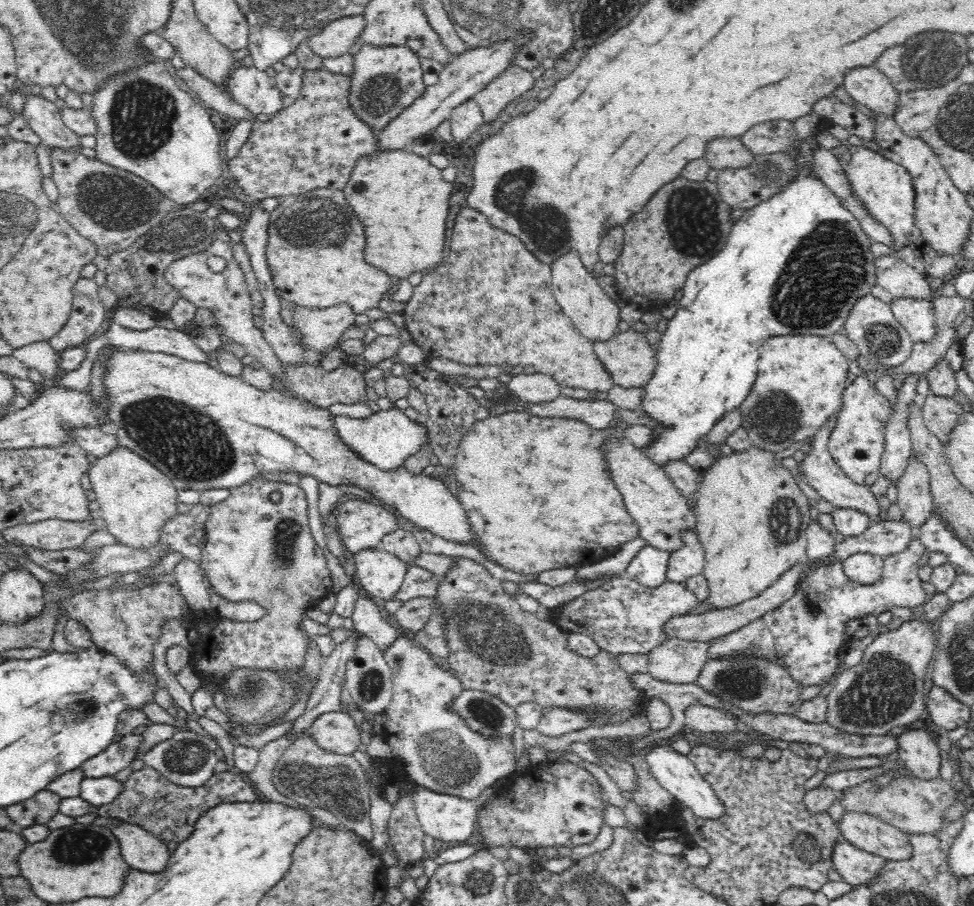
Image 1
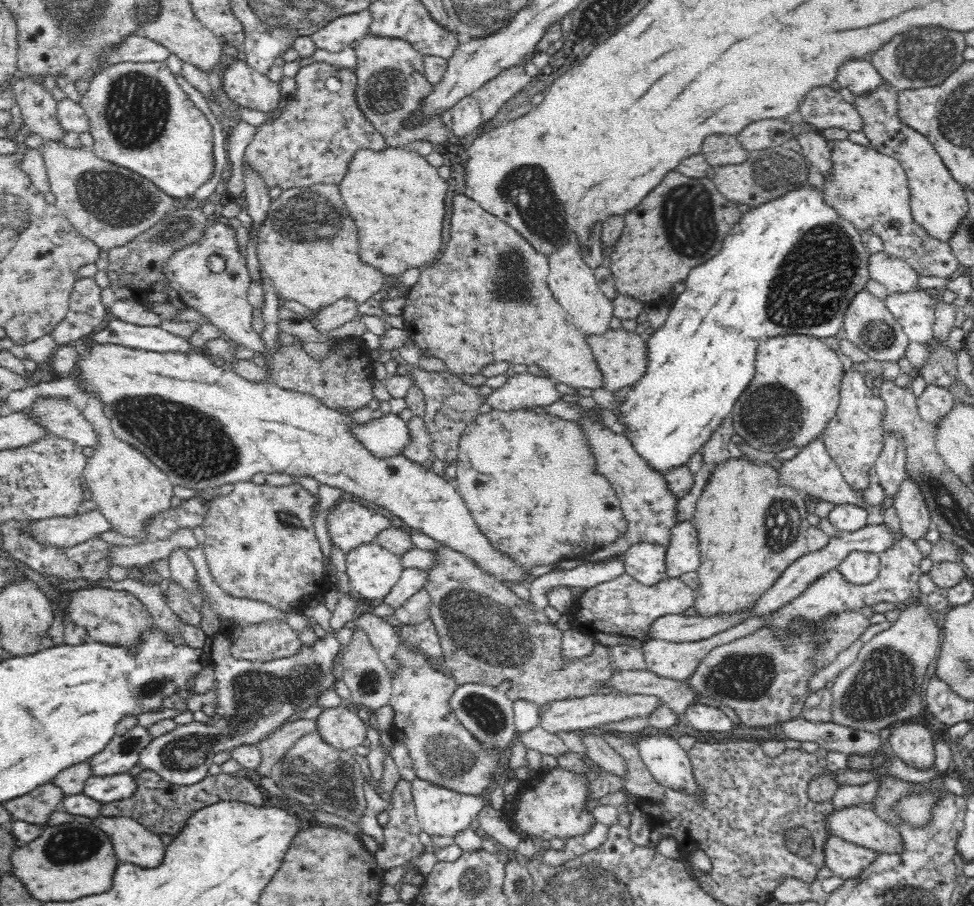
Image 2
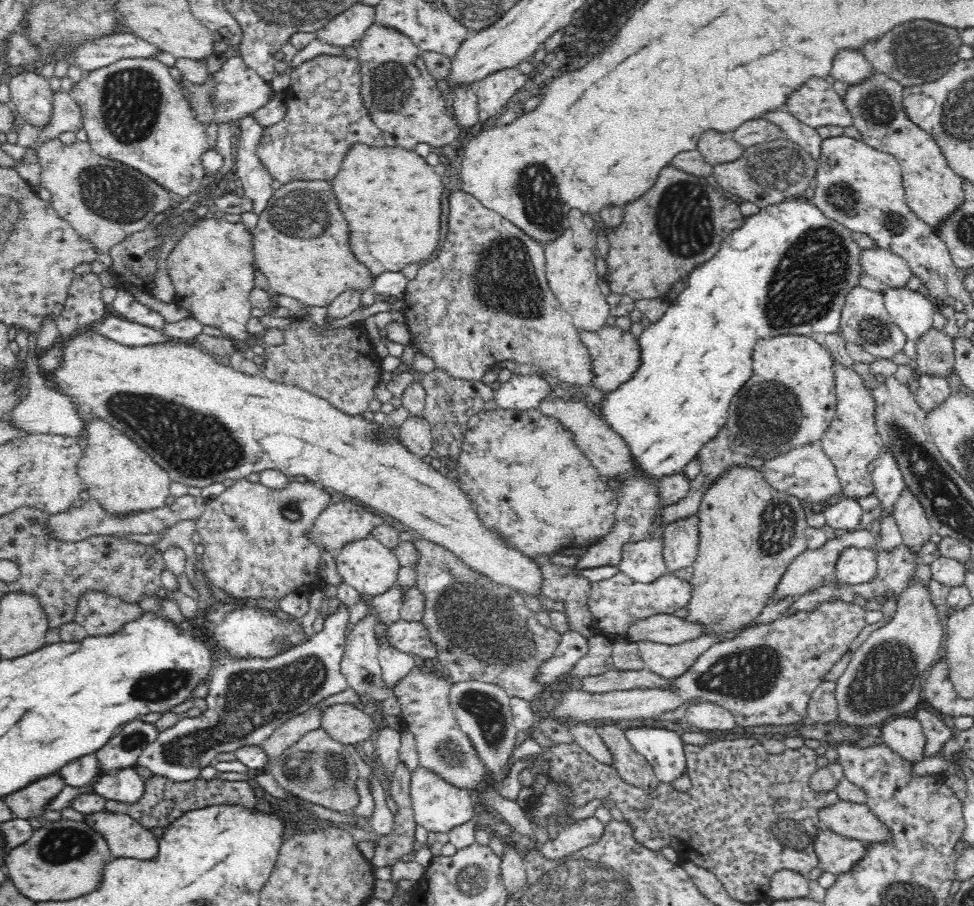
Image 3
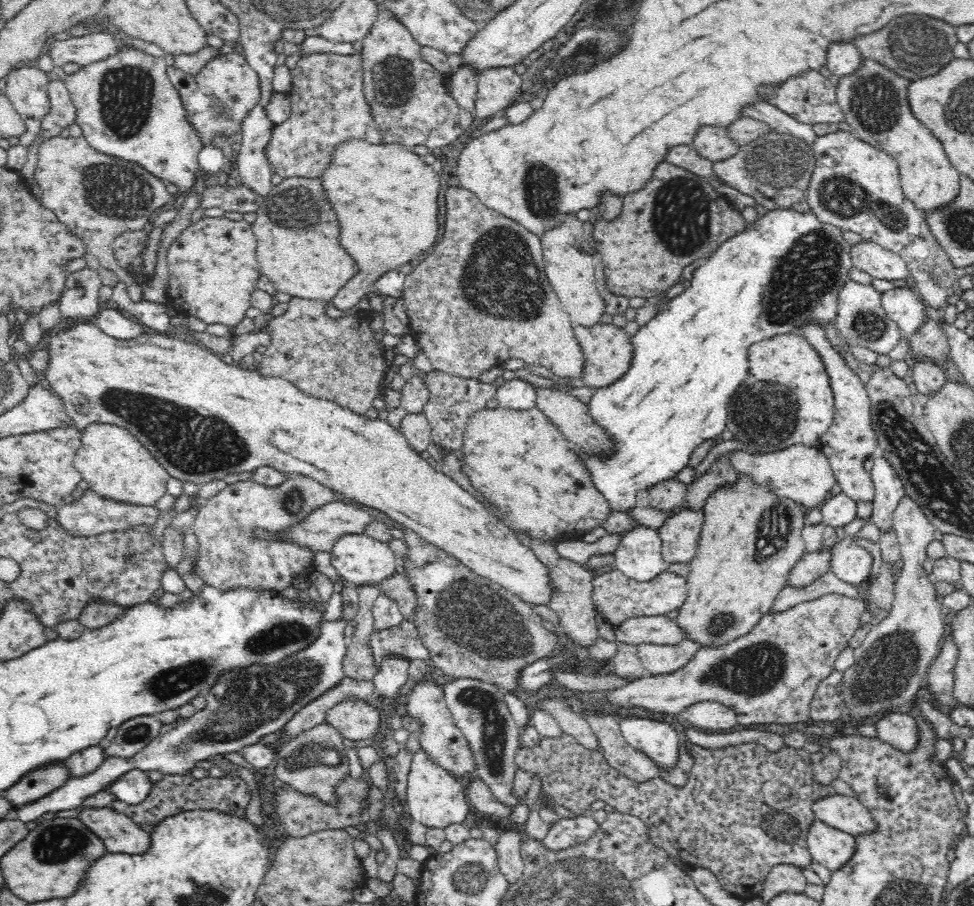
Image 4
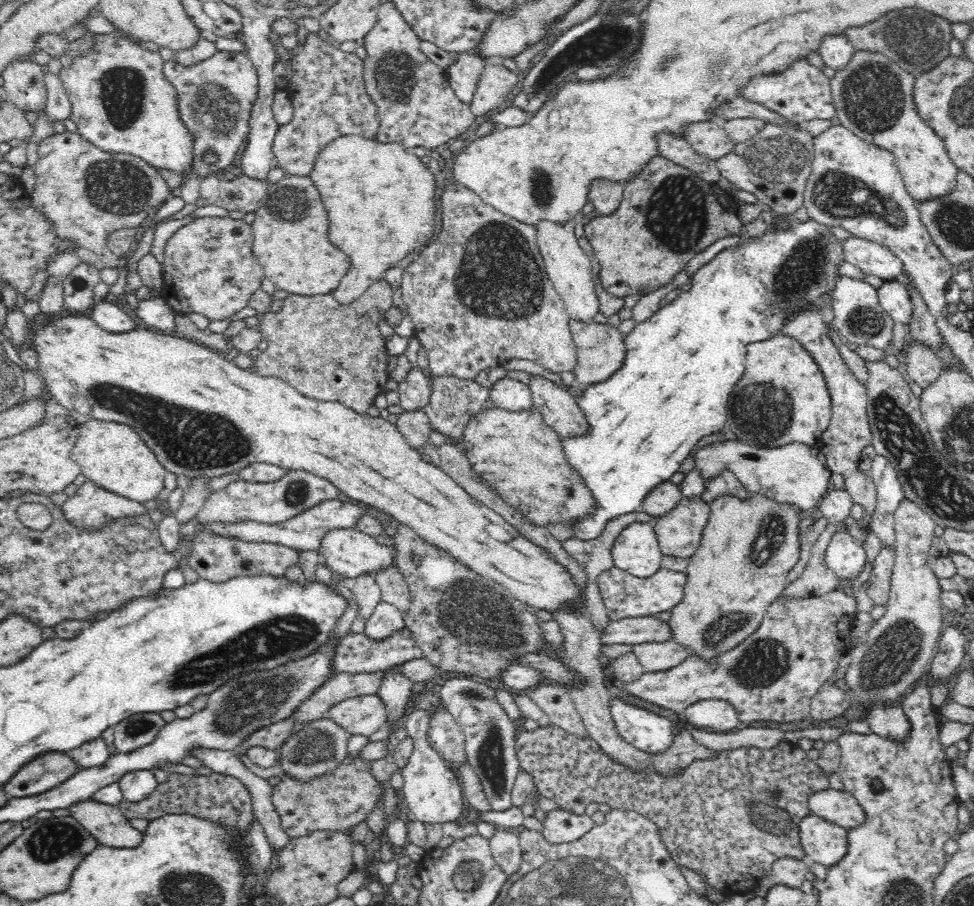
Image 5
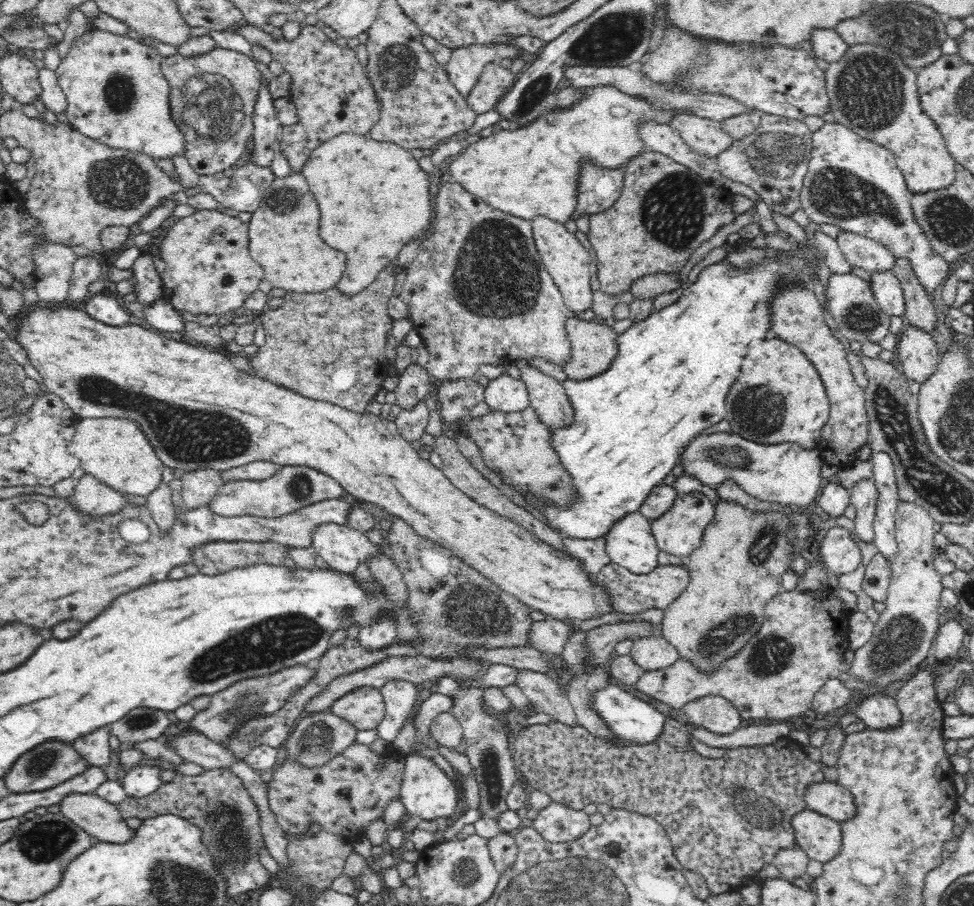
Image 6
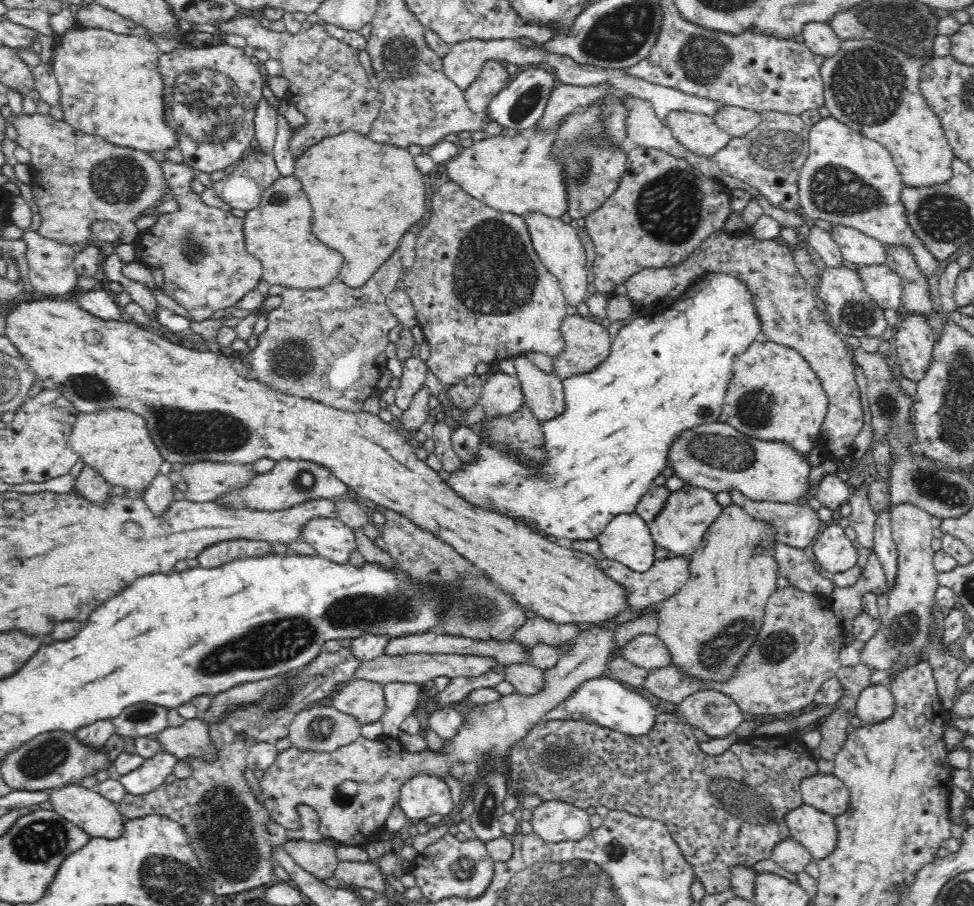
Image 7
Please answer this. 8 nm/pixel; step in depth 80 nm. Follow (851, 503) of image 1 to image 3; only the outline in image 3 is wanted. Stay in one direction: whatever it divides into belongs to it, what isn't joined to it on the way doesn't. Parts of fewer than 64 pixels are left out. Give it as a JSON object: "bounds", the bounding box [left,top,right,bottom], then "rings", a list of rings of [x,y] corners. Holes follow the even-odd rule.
{"bounds":[760,441,848,509],"rings":[[[819,441],[792,449],[774,460],[767,460],[760,469],[776,490],[799,498],[809,509],[818,508],[831,496],[848,497],[843,494],[834,463],[824,453]]]}

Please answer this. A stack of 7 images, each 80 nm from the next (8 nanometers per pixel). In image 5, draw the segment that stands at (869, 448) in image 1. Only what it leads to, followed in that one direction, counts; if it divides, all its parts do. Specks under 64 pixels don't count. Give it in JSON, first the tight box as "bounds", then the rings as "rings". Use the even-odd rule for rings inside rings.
{"bounds":[782,309,877,526],"rings":[[[808,309],[807,311],[800,311],[790,315],[782,329],[784,334],[795,338],[810,354],[812,354],[812,356],[814,356],[814,360],[818,362],[822,375],[826,378],[826,385],[828,386],[828,391],[830,391],[830,395],[832,396],[832,420],[830,420],[830,425],[828,425],[824,434],[822,434],[820,439],[822,440],[822,442],[820,442],[820,449],[822,449],[821,452],[825,456],[827,465],[831,472],[842,475],[844,490],[850,494],[852,500],[856,504],[860,504],[860,506],[863,506],[866,509],[866,516],[864,516],[863,520],[869,521],[870,526],[871,515],[874,513],[876,507],[877,490],[870,475],[863,472],[858,467],[863,451],[866,447],[873,446],[871,426],[869,425],[868,419],[867,391],[865,386],[860,384],[855,375],[850,371],[850,368],[846,363],[844,363],[842,357],[840,357],[838,348],[836,348],[834,342],[830,339],[828,331],[829,330],[826,328],[824,320],[822,320],[822,316],[818,311],[814,311],[814,309]]]}

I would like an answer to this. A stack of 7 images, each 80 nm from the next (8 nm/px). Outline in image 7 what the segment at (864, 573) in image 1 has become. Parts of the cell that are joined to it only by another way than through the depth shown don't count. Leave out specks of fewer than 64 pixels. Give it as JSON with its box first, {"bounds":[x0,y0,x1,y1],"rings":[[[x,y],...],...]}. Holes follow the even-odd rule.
{"bounds":[809,521,857,572],"rings":[[[834,521],[814,538],[809,552],[828,572],[846,572],[857,564],[857,546]]]}

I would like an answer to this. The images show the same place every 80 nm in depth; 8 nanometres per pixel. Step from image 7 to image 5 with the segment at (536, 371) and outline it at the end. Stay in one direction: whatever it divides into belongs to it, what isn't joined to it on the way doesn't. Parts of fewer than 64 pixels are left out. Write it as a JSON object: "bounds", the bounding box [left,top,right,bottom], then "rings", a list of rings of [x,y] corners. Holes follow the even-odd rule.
{"bounds":[529,376,590,438],"rings":[[[534,376],[529,386],[533,407],[540,411],[544,423],[558,432],[559,436],[564,438],[588,436],[590,423],[572,395],[540,376]]]}

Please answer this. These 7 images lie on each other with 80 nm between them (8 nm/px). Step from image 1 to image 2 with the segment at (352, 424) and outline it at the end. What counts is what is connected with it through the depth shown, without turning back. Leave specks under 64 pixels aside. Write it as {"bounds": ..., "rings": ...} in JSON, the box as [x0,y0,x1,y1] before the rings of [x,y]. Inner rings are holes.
{"bounds":[348,413,412,460],"rings":[[[390,413],[378,419],[372,418],[365,424],[354,424],[354,427],[348,427],[351,436],[377,460],[402,456],[412,442],[408,423],[398,414]]]}

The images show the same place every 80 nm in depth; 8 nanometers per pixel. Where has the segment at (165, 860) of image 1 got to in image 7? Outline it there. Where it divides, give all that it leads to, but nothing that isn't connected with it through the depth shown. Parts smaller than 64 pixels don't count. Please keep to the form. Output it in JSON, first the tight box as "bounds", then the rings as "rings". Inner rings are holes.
{"bounds":[51,785,124,840],"rings":[[[63,785],[51,792],[51,803],[60,816],[85,830],[91,837],[116,840],[123,835],[124,819],[116,804],[82,785]]]}

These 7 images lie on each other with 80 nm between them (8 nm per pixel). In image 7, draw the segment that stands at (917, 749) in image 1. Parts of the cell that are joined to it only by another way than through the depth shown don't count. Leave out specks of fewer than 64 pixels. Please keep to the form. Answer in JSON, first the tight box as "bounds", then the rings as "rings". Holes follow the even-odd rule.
{"bounds":[856,685,895,725],"rings":[[[868,685],[858,697],[856,716],[864,725],[878,724],[888,720],[895,709],[895,698],[885,685]]]}

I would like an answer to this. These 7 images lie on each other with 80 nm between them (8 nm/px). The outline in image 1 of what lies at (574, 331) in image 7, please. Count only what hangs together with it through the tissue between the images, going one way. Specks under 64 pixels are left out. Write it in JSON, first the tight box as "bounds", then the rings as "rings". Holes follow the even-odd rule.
{"bounds":[593,329,658,388],"rings":[[[630,329],[618,333],[610,340],[593,342],[595,353],[606,371],[612,375],[612,381],[623,388],[645,387],[652,380],[658,364],[655,355],[657,351],[648,343],[644,333],[638,334],[638,340],[648,354],[630,354]]]}

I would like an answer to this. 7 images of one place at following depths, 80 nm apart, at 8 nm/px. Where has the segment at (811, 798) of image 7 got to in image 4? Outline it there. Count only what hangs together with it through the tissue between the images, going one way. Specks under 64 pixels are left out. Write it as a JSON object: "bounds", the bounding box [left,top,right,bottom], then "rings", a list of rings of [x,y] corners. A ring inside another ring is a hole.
{"bounds":[813,794,877,838],"rings":[[[835,794],[813,804],[815,818],[856,838],[877,829],[869,808],[857,798]]]}

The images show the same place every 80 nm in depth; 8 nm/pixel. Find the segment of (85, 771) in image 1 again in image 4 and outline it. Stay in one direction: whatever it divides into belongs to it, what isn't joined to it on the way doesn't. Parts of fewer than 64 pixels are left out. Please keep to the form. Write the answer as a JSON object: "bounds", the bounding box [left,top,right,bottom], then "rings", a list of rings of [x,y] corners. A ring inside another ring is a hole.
{"bounds":[104,716,163,759],"rings":[[[139,716],[118,727],[114,739],[104,748],[104,756],[129,759],[135,757],[160,732],[163,724],[154,716]]]}

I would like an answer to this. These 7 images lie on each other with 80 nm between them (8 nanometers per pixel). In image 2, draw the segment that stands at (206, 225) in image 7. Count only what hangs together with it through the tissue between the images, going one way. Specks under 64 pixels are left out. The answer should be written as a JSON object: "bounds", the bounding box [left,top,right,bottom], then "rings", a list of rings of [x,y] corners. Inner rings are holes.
{"bounds":[164,222,270,360],"rings":[[[216,222],[213,225],[207,226],[205,230],[205,235],[203,236],[203,239],[199,243],[194,243],[191,245],[188,245],[186,248],[180,249],[179,251],[176,251],[164,264],[164,279],[168,283],[168,285],[176,290],[179,298],[181,298],[188,307],[195,309],[200,313],[200,315],[203,317],[202,321],[207,321],[214,326],[217,326],[220,329],[220,332],[224,334],[224,337],[228,338],[229,340],[235,341],[236,343],[245,346],[252,352],[259,352],[260,355],[265,357],[265,360],[269,360],[269,354],[270,351],[268,350],[267,346],[265,345],[265,342],[262,340],[261,333],[254,327],[252,324],[252,309],[253,306],[249,302],[249,299],[247,297],[246,290],[248,290],[248,285],[250,284],[251,278],[250,274],[248,273],[248,267],[246,267],[246,259],[244,256],[240,255],[240,252],[238,252],[238,246],[236,246],[236,231],[232,229],[231,227],[228,227],[224,225],[223,223]],[[212,254],[215,254],[216,256],[222,256],[224,260],[226,260],[226,268],[223,272],[216,273],[210,271],[208,269],[208,264],[206,263],[206,260],[208,260],[209,256],[212,256]]]}

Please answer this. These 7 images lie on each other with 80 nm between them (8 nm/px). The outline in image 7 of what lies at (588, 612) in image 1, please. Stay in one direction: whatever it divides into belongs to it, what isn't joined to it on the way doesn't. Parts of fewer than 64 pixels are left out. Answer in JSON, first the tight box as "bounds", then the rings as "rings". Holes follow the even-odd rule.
{"bounds":[598,556,690,611],"rings":[[[688,556],[673,557],[654,561],[646,572],[636,572],[612,559],[600,559],[598,568],[602,569],[610,579],[624,587],[626,591],[626,605],[630,610],[646,611],[654,605],[660,605],[674,596],[690,578]]]}

